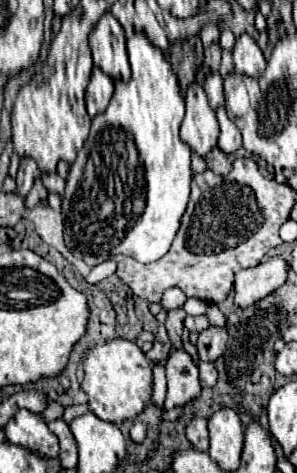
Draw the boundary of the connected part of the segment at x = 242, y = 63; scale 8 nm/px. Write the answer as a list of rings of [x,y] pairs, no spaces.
[[[246,33],[240,35],[234,45],[234,71],[248,77],[258,77],[264,69],[266,59],[256,41]]]

